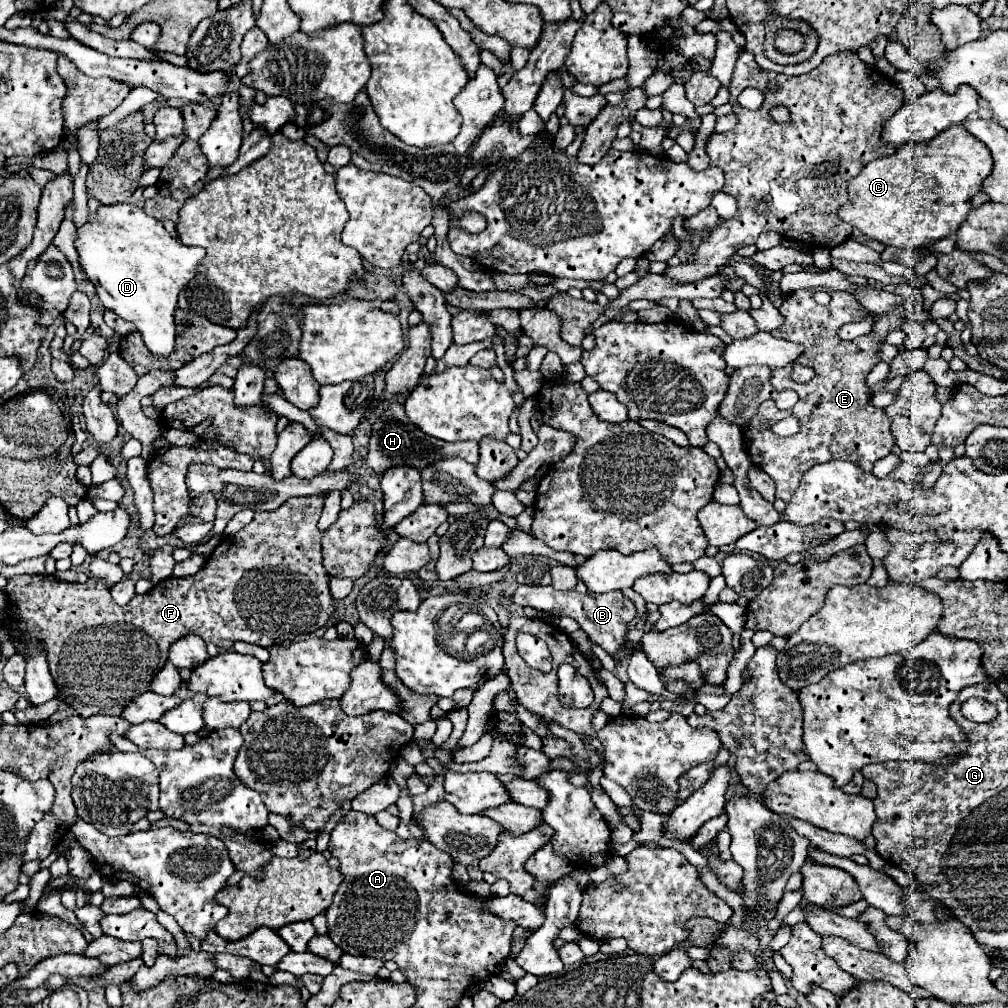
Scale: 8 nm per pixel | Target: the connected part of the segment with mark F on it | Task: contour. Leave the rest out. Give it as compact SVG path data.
M326 494L292 496L272 512L256 510L254 520L236 534L226 536L194 576L170 576L150 592L132 598L126 606L118 606L112 600L110 590L96 578L88 578L84 584L62 582L54 576L38 574L10 578L4 592L16 600L16 608L8 608L10 624L6 628L10 630L10 636L18 636L26 630L44 644L50 674L70 708L82 708L82 716L120 714L136 696L150 690L152 678L168 660L170 646L186 634L202 634L202 640L212 642L222 650L230 650L238 640L268 648L312 634L328 622L334 604L328 590L330 576L324 570L320 554L322 532L316 528L324 510L324 498Z

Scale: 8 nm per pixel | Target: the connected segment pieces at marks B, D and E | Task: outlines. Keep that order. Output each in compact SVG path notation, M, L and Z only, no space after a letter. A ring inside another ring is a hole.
M518 586L518 590L512 596L512 602L518 606L532 606L532 608L548 612L552 616L574 618L580 624L580 628L590 636L590 640L594 644L602 646L612 656L624 644L626 624L636 616L636 608L634 608L632 600L626 598L620 590L612 590L608 594L594 594L594 592L580 594L576 590L562 592L552 586Z
M122 202L100 206L96 216L88 216L88 222L78 228L76 250L82 268L96 286L100 302L120 318L136 324L152 354L172 354L178 336L174 320L178 296L198 274L200 262L206 256L204 248L182 244L166 232L160 220L134 204Z
M808 288L808 290L796 290L796 292L790 292L790 294L786 294L784 296L784 302L782 302L782 306L780 306L780 312L784 314L784 318L786 318L786 322L784 322L784 326L782 328L778 328L778 330L772 330L772 336L776 336L776 338L782 338L782 340L788 340L788 342L794 342L794 344L800 344L800 346L804 346L804 352L798 356L798 364L806 364L806 366L812 366L814 370L816 370L816 376L808 382L808 384L796 384L796 382L792 382L790 380L790 372L792 372L792 364L788 364L788 366L784 366L784 368L774 368L772 370L772 380L770 380L770 384L774 386L774 390L786 390L786 388L792 388L792 390L796 390L798 392L798 396L800 396L800 400L798 400L798 404L792 408L792 410L778 410L776 408L776 404L774 404L774 400L772 398L768 398L768 400L764 400L760 406L758 406L758 412L756 412L756 416L744 426L744 430L742 430L742 436L744 436L744 442L746 442L746 448L748 448L748 454L750 454L750 458L752 458L752 462L758 466L758 468L762 468L774 482L776 482L776 498L782 498L784 502L790 502L790 498L792 498L792 494L796 492L796 488L798 488L798 484L800 484L800 478L804 476L804 472L806 470L810 470L814 464L818 464L818 462L830 462L830 460L848 460L848 462L852 462L852 464L856 464L856 466L860 466L864 472L872 472L872 466L874 466L874 462L876 460L880 460L880 458L884 458L884 456L888 456L890 454L890 450L892 450L892 446L894 446L894 436L892 436L892 432L890 432L890 424L892 424L892 418L884 412L884 408L876 408L874 404L872 404L872 390L870 390L870 386L868 386L868 382L866 382L866 376L870 374L870 370L878 364L878 362L882 362L882 356L880 356L880 346L882 346L882 342L884 342L884 338L888 336L888 332L892 332L892 330L896 330L896 328L902 328L904 326L904 322L906 322L906 314L910 312L910 306L908 306L908 302L904 302L904 304L898 304L896 308L892 308L890 312L886 312L886 314L872 314L872 312L868 312L858 300L854 300L854 296L850 294L850 292L840 292L840 290L830 290L830 288ZM816 292L826 292L826 294L830 294L830 302L828 304L818 304L816 300L814 300L814 294ZM868 314L872 314L874 316L874 328L872 328L872 332L870 334L866 334L866 336L860 336L860 338L854 338L854 340L842 340L840 336L838 336L838 328L842 326L842 324L846 324L846 322L860 322L860 320L864 320ZM780 414L792 414L792 416L796 416L798 420L800 420L800 432L798 434L794 434L794 436L790 436L790 438L782 438L782 436L778 436L778 434L774 434L768 426L772 426L774 422L778 422L780 420Z

